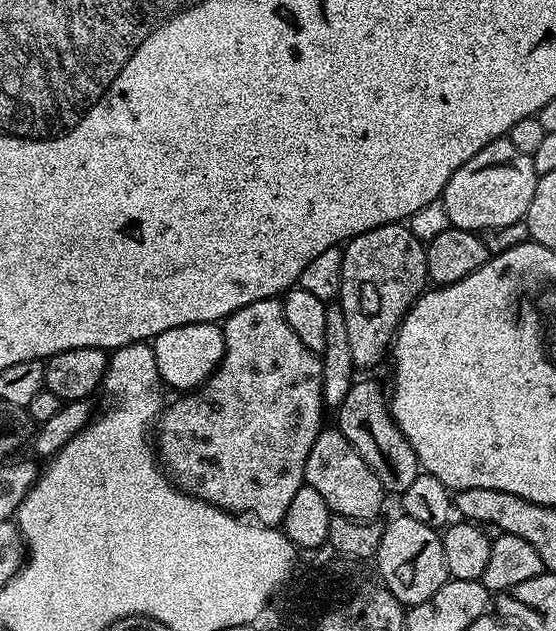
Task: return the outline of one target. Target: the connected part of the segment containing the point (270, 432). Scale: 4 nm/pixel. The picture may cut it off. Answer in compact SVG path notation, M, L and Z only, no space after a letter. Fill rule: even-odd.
M276 297L259 299L259 303L247 303L247 307L235 311L230 317L225 318L223 328L225 331L225 354L220 365L210 375L208 381L201 386L199 395L181 395L178 396L181 398L174 405L166 404L164 406L159 417L161 434L158 437L156 434L155 449L159 454L159 461L164 472L171 478L173 484L184 493L189 493L192 497L198 497L207 503L217 505L234 515L257 513L256 520L260 524L277 527L284 522L287 507L290 505L291 499L295 499L295 491L299 491L299 487L305 484L307 455L311 455L311 446L315 444L315 439L320 435L323 428L323 422L321 422L321 413L323 414L321 358L305 346L303 339L299 339L299 335L295 335L295 331L291 331L291 323L287 323L287 315L283 313L281 301Z

